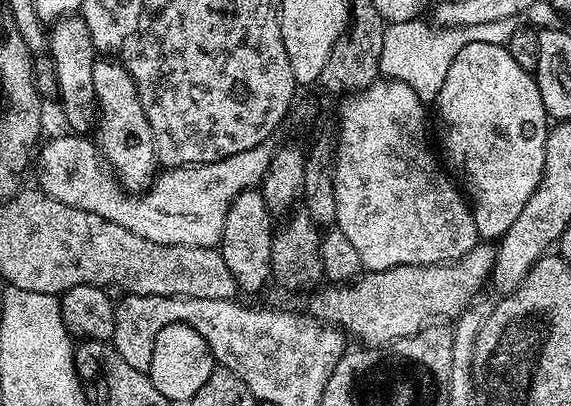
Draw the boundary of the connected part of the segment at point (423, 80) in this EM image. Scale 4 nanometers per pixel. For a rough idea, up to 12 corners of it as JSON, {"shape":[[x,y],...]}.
{"shape":[[516,19],[388,23],[380,75],[435,100],[466,45],[504,45]]}

